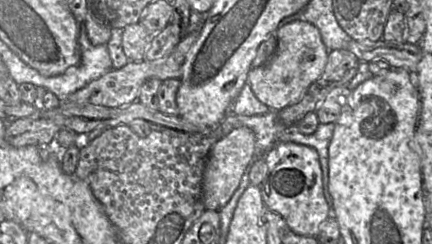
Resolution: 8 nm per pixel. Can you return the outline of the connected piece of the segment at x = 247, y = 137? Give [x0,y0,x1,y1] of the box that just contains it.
[203,127,256,211]

